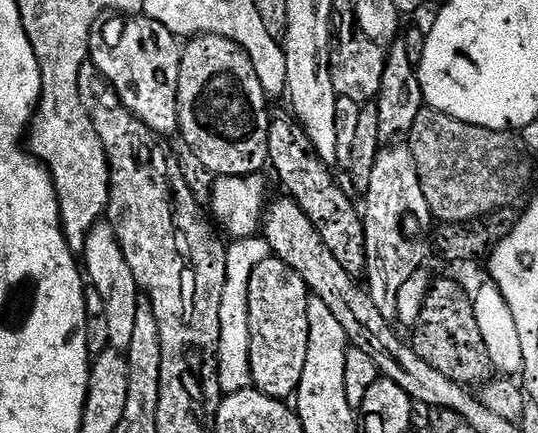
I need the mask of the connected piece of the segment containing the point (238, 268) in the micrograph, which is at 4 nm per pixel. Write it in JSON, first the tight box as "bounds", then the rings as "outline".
{"bounds":[217,236,270,386],"outline":[[[261,236],[234,239],[228,245],[228,272],[221,302],[221,334],[217,358],[220,364],[218,382],[222,386],[228,382],[233,383],[233,386],[255,386],[260,378],[260,365],[257,361],[260,352],[264,350],[265,353],[270,353],[270,347],[263,347],[259,321],[257,316],[252,314],[253,272],[270,254],[270,246]]]}

